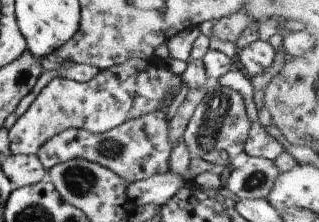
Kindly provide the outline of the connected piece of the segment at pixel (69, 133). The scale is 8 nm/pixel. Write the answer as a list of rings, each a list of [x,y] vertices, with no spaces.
[[[171,93],[153,113],[130,119],[103,133],[91,133],[84,129],[66,129],[49,138],[35,152],[47,171],[51,166],[70,159],[84,159],[109,168],[117,177],[133,183],[153,174],[168,171],[168,157],[172,146],[168,142],[168,125],[165,114],[174,98]]]

